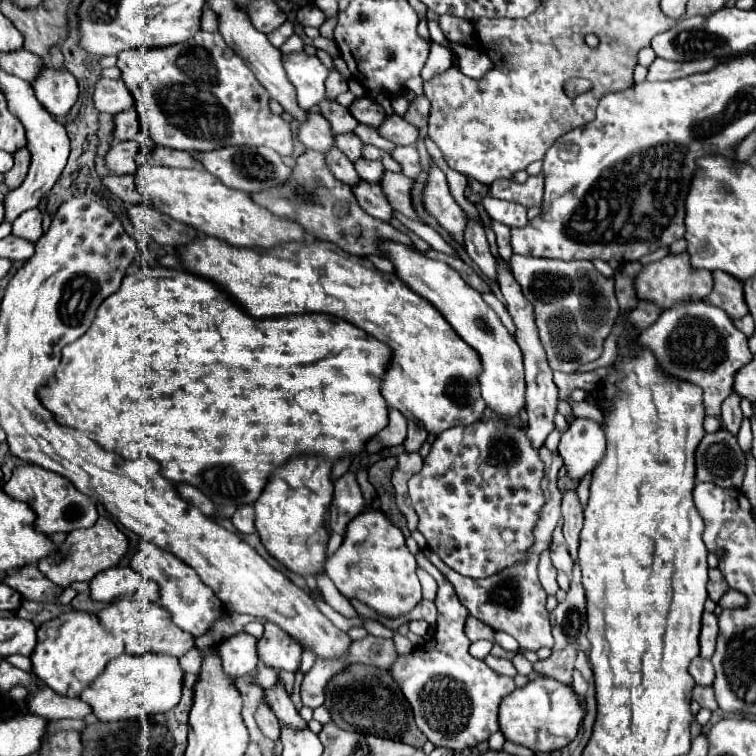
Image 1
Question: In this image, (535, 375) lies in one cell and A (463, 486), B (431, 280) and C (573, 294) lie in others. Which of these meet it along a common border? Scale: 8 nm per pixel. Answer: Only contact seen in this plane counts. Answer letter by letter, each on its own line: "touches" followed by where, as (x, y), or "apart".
A: touches (531, 440)
B: touches (523, 368)
C: touches (533, 315)

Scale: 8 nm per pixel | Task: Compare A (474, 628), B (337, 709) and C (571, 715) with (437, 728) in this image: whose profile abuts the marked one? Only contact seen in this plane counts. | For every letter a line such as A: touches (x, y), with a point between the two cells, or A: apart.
A: touches (465, 630)
B: touches (409, 703)
C: touches (499, 706)

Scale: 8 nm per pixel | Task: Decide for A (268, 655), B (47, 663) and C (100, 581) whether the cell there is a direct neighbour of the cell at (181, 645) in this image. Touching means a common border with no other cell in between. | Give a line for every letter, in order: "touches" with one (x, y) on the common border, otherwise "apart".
A: apart
B: touches (111, 632)
C: touches (119, 599)

